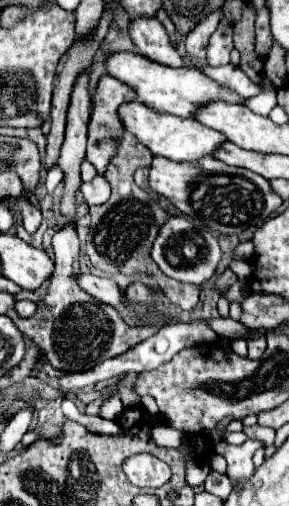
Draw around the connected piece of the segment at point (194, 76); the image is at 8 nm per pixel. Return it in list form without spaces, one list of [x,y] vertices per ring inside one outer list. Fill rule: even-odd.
[[[113,52],[105,60],[105,70],[113,78],[121,80],[137,94],[137,100],[145,106],[153,108],[159,114],[175,114],[181,118],[193,118],[195,108],[211,100],[225,100],[233,104],[241,104],[243,98],[229,88],[219,86],[215,80],[199,72],[197,68],[171,68],[159,62],[149,62],[145,56],[135,52]]]

